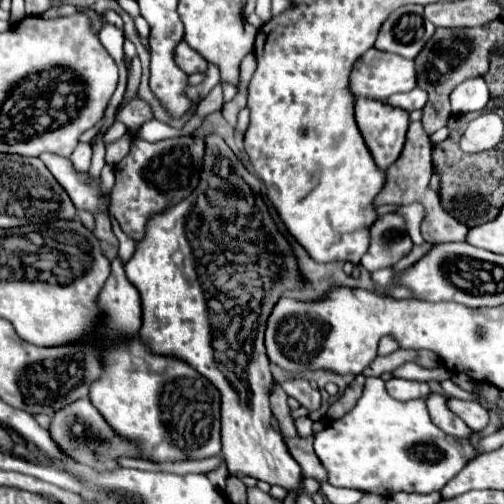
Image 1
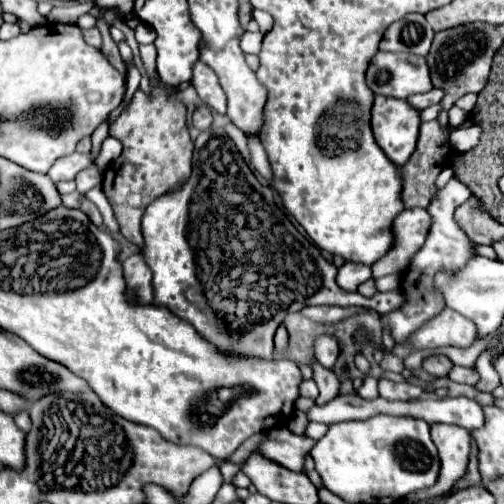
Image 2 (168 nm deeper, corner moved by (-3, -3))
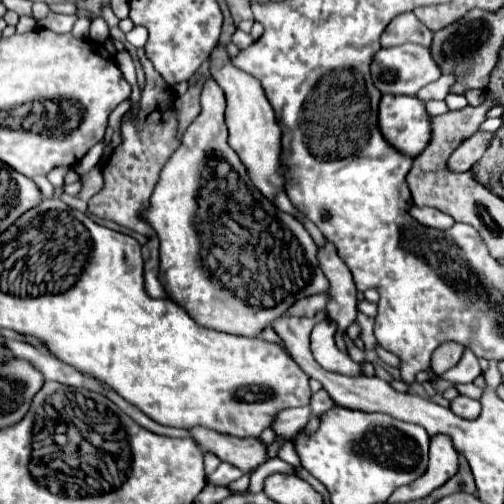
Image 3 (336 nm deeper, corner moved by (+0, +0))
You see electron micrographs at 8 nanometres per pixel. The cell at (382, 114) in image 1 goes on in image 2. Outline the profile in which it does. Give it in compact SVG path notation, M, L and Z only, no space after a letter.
M376 96L372 106L372 130L378 146L396 164L404 166L416 150L420 112L406 100Z

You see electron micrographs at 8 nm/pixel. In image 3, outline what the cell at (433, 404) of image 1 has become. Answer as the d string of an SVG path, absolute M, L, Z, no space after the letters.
M437 433L431 437L429 449L429 467L423 477L415 479L411 485L399 487L387 503L409 503L415 499L427 497L437 487L445 485L459 469L459 453L455 453L455 445L449 435Z

